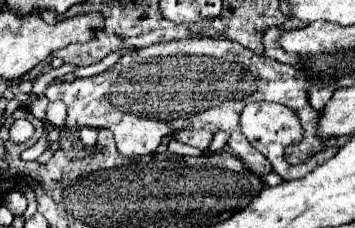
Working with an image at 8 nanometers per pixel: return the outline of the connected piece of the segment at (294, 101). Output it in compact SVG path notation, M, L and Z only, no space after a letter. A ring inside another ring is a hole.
M195 37L189 41L157 43L151 47L137 49L133 53L123 55L105 73L99 73L99 75L89 77L89 79L77 79L73 83L57 81L57 83L47 87L45 95L49 101L61 99L67 103L67 107L69 107L67 127L77 129L81 125L95 125L95 127L111 129L115 135L115 141L117 141L117 149L127 157L155 153L155 149L159 147L159 143L165 135L177 133L181 129L207 129L211 133L225 129L231 133L231 137L227 141L231 151L235 151L235 155L255 175L267 175L267 173L271 173L271 163L255 147L251 147L251 143L245 139L245 135L239 129L241 111L243 111L245 103L261 101L261 99L293 107L299 113L299 119L303 123L305 139L299 145L293 145L291 157L293 157L293 165L305 163L311 155L321 151L325 145L325 141L317 135L317 125L319 125L321 113L309 105L309 95L307 95L309 85L311 85L311 77L293 65L285 65L285 63L279 63L275 59L255 55L253 51L245 49L243 45L237 45L235 41L229 41L223 37Z

